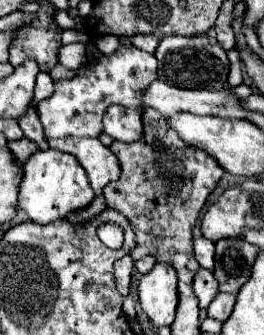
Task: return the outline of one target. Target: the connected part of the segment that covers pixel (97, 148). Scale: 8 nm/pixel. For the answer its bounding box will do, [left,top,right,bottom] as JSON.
[49,137,119,195]

